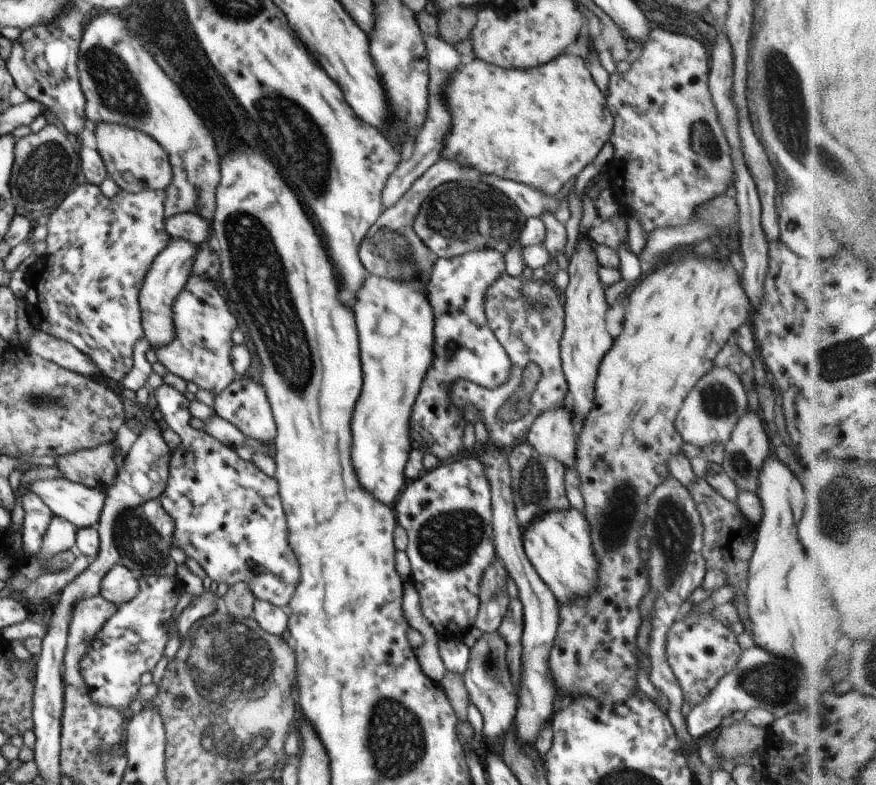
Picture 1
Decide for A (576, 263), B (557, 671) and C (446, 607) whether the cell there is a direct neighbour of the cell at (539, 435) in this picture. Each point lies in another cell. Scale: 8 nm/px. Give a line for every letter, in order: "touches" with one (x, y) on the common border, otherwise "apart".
A: touches (570, 409)
B: touches (575, 457)
C: apart

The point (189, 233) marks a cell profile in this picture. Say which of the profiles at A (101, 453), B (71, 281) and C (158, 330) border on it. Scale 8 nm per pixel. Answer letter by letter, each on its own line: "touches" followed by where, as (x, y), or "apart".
A: apart
B: touches (165, 229)
C: touches (185, 239)

